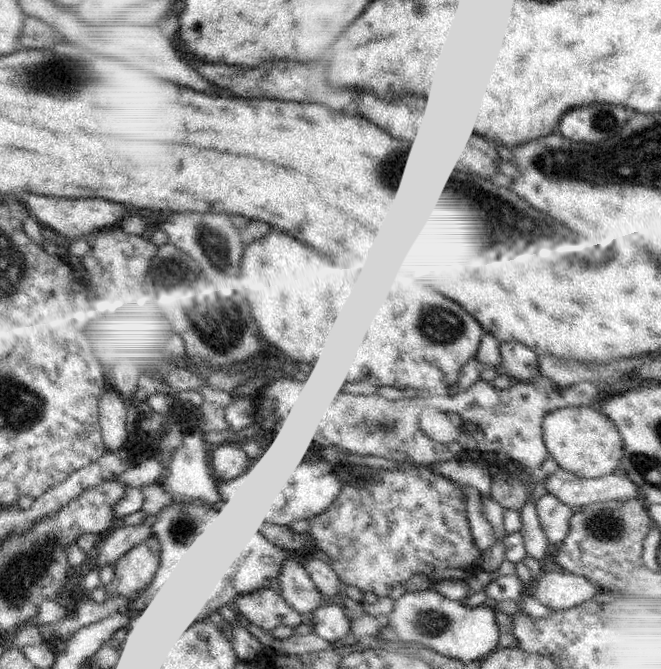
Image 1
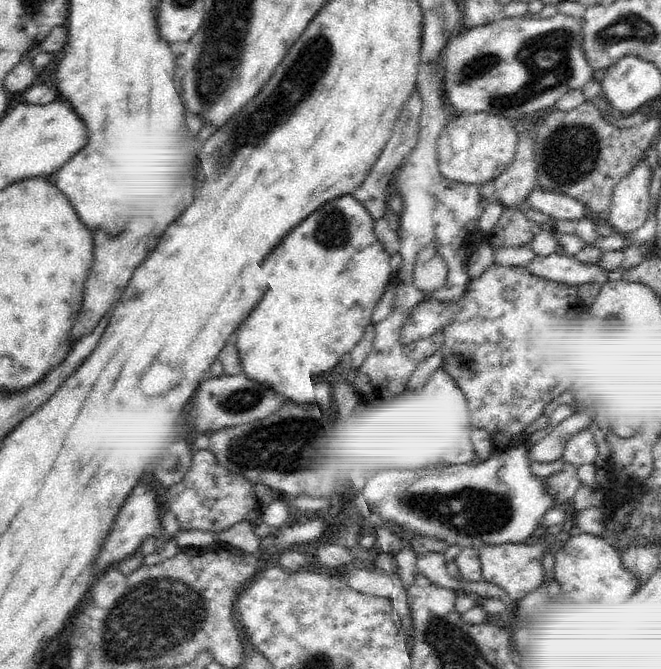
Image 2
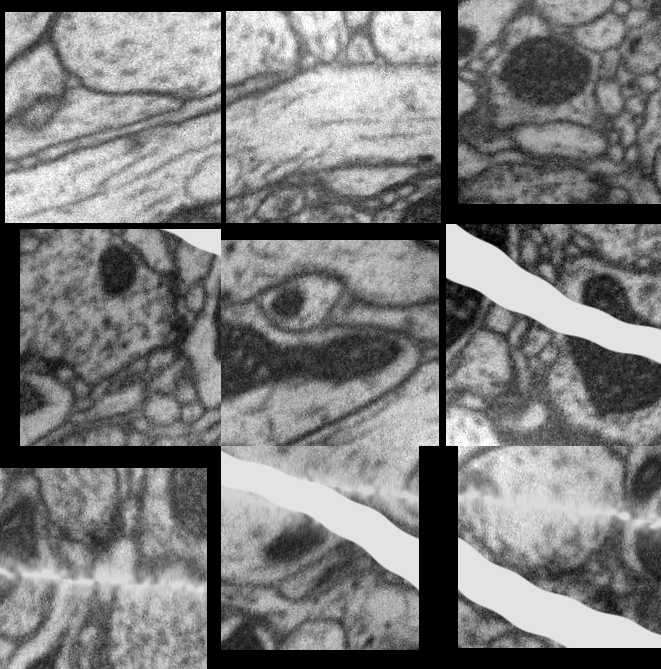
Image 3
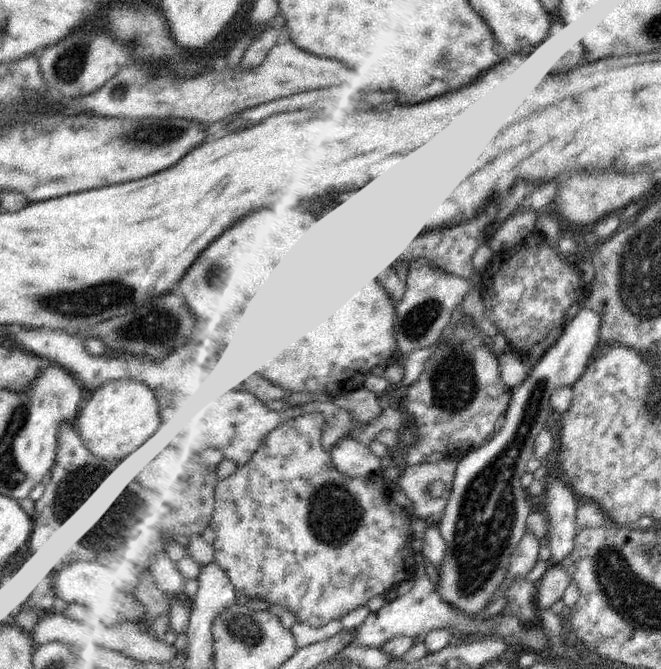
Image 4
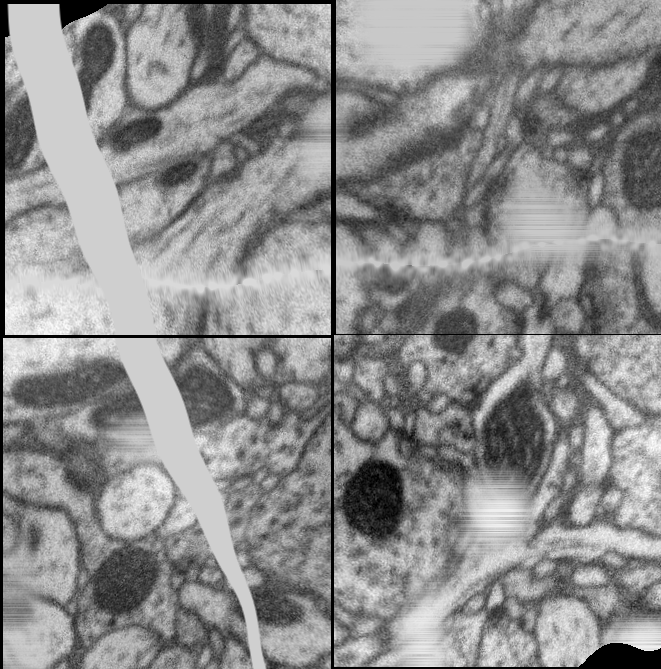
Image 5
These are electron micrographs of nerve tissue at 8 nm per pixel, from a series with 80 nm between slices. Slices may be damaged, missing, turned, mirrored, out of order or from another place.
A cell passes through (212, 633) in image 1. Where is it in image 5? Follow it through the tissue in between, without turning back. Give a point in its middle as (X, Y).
(568, 638)

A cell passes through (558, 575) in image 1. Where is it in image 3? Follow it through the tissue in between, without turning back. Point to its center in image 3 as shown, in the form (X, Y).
(566, 140)

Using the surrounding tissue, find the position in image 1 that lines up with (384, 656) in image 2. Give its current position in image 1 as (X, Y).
(41, 465)

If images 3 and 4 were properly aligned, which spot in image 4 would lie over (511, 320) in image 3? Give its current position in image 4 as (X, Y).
(538, 563)

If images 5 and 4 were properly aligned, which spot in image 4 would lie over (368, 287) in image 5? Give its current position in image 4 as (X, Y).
(383, 334)

